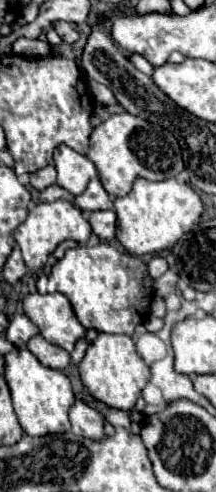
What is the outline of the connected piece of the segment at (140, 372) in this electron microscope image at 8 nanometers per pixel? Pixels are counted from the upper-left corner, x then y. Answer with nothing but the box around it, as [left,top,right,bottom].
[77,333,151,411]

